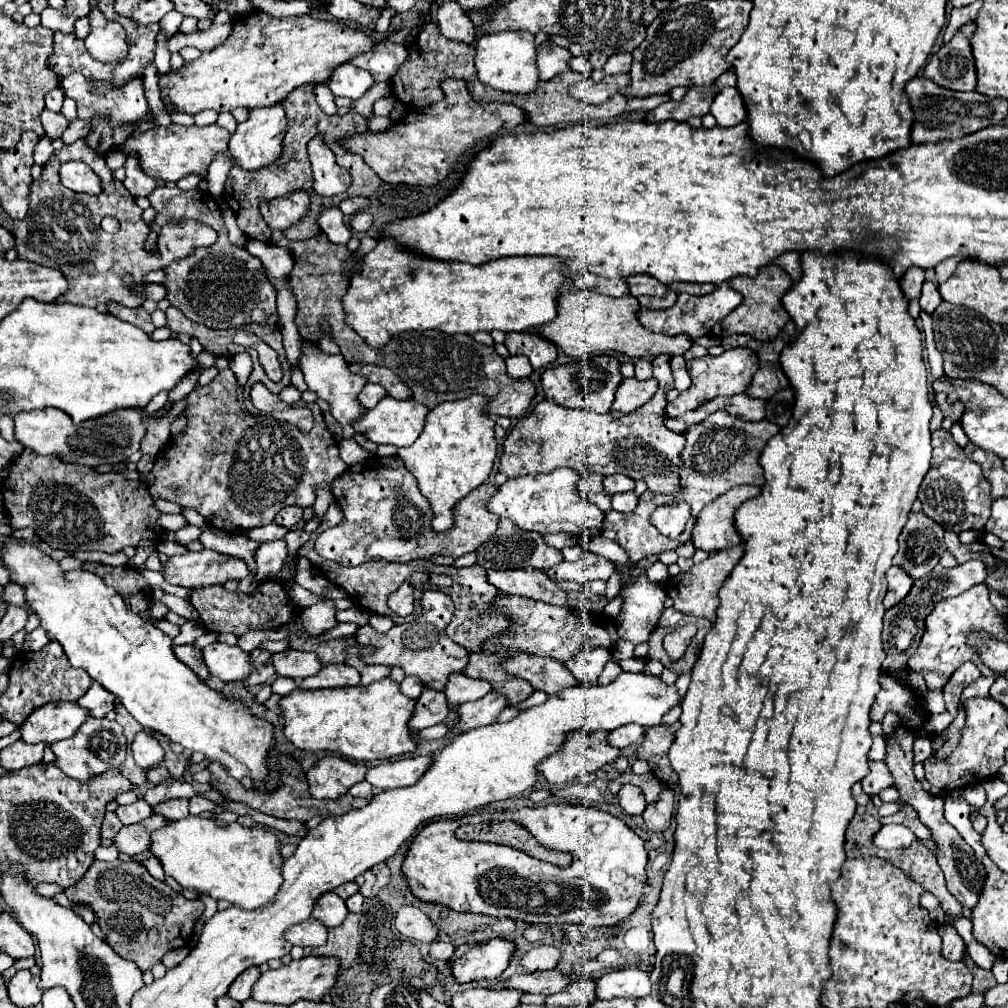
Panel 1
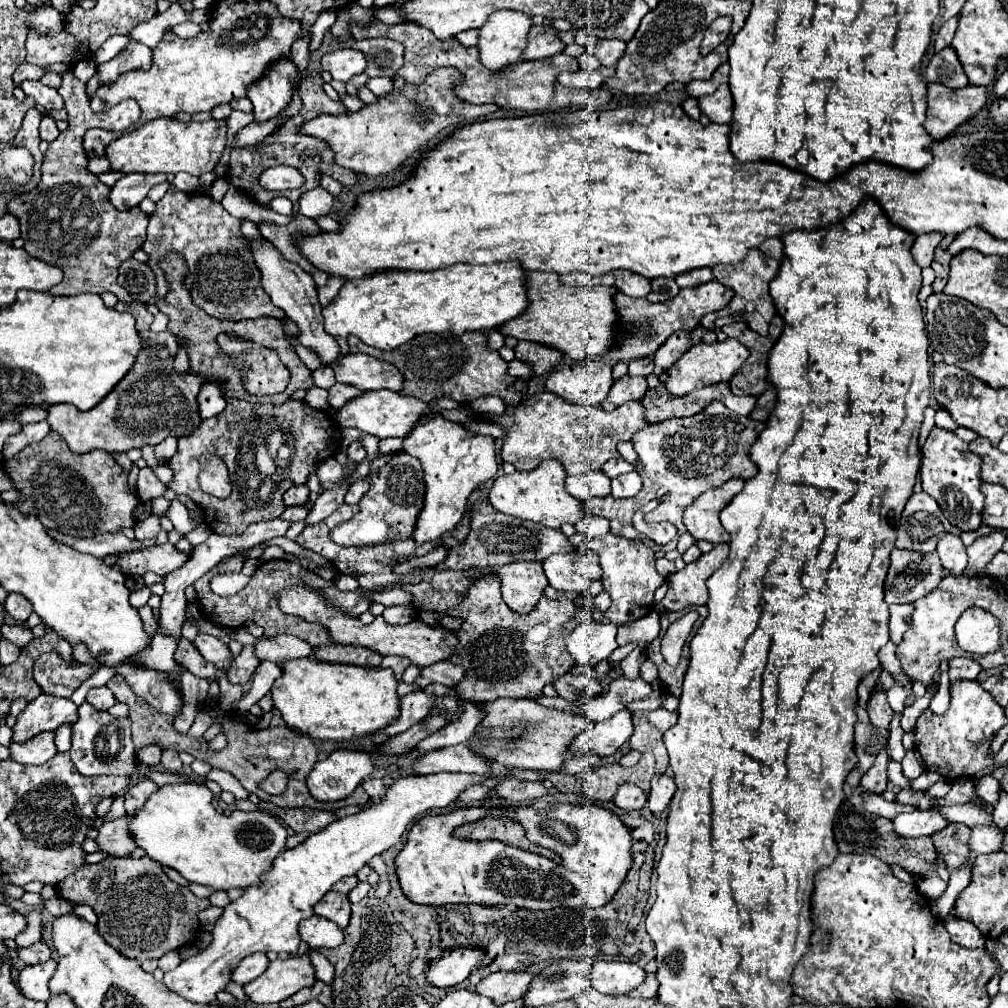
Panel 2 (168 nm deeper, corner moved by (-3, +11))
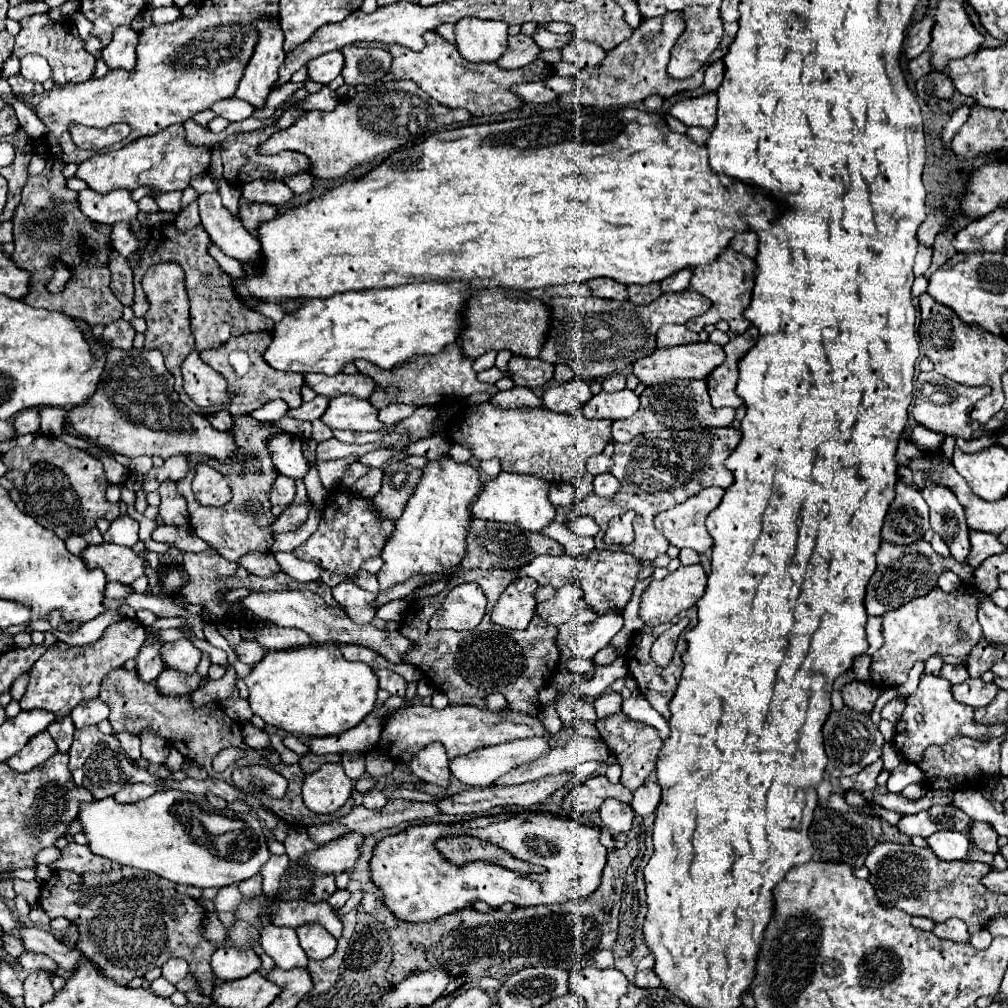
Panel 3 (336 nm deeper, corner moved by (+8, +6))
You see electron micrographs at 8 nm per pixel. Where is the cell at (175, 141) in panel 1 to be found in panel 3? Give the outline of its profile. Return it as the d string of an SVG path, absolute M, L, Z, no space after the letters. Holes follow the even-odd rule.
M174 124L156 136L142 136L126 144L120 150L94 154L78 166L76 176L82 178L92 190L106 194L116 188L136 190L138 186L152 186L162 192L184 190L194 176L204 174L210 168L210 146L194 146L186 140L184 126Z

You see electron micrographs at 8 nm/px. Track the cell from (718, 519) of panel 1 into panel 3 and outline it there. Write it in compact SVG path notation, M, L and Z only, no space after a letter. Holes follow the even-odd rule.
M710 486L694 498L654 516L654 526L678 548L706 552L712 546L712 536L706 530L708 514L722 502L724 490Z

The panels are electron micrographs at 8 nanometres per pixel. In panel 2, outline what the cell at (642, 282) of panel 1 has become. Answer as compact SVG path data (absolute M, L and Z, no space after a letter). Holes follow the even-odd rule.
M613 271L615 275L615 289L629 295L629 297L645 297L651 291L649 279L635 275L633 271Z

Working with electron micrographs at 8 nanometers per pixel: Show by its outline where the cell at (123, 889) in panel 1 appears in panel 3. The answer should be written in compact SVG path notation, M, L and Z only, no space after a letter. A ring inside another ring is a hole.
M122 866L120 870L110 870L110 872L102 872L102 874L86 872L86 874L80 874L80 876L76 876L76 872L54 872L52 878L40 886L40 900L38 900L38 902L40 902L40 906L46 910L46 914L48 914L50 918L64 916L64 918L68 918L70 922L74 922L74 924L78 926L80 938L78 938L78 942L76 942L76 948L78 948L80 952L84 952L84 956L86 956L88 960L92 960L106 976L110 976L110 978L116 980L118 984L128 984L134 976L144 976L150 968L162 966L168 958L174 958L174 956L176 956L176 958L184 958L184 960L190 964L190 974L194 974L194 976L198 978L204 994L208 996L208 994L212 992L216 978L214 978L214 974L212 974L212 970L210 970L210 956L212 956L212 952L214 952L216 948L200 936L200 922L202 922L202 918L204 918L204 908L200 906L198 900L194 900L194 898L190 898L190 896L184 896L184 894L178 894L178 892L174 890L174 884L172 884L170 880L164 880L164 878L160 878L160 876L156 876L156 874L150 874L150 872L140 872L140 870L136 870L136 868L124 868L124 866Z

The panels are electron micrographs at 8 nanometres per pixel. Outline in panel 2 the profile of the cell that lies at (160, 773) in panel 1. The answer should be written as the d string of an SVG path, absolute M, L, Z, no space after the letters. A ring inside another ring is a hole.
M145 745L137 751L137 757L141 763L149 765L149 767L155 767L159 765L159 759L161 759L161 749L157 745Z

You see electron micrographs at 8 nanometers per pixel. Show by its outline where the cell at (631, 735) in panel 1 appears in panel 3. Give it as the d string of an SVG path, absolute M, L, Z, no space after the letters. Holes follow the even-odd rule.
M572 736L566 740L564 746L550 748L540 760L522 764L520 768L508 772L502 776L502 780L496 780L498 786L512 786L512 784L524 784L524 782L534 782L542 776L550 774L560 774L566 772L582 762L604 762L610 756L610 746L604 742L604 738L582 738L582 736Z

